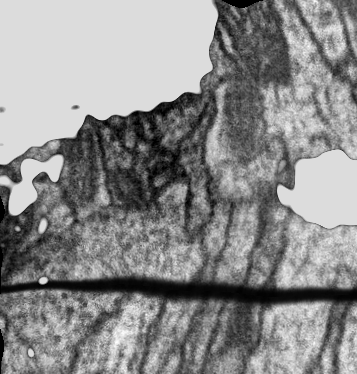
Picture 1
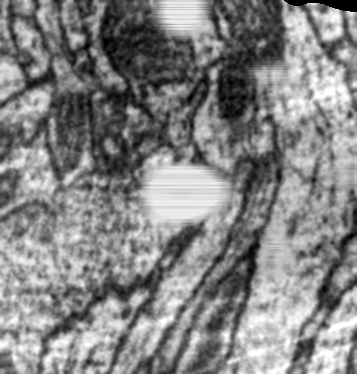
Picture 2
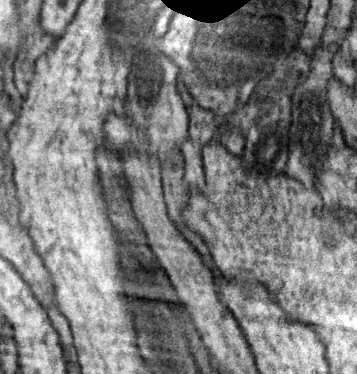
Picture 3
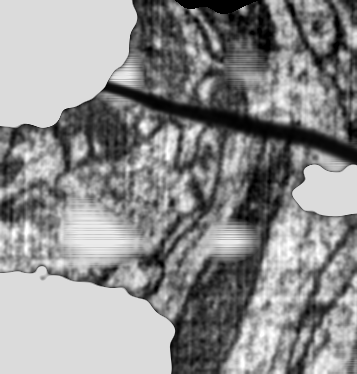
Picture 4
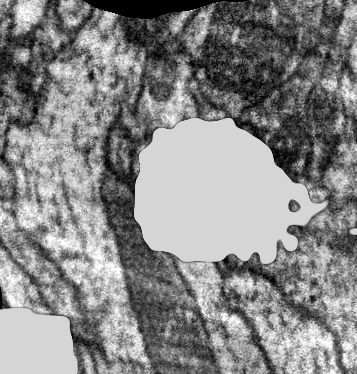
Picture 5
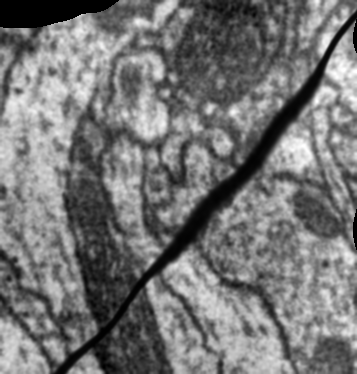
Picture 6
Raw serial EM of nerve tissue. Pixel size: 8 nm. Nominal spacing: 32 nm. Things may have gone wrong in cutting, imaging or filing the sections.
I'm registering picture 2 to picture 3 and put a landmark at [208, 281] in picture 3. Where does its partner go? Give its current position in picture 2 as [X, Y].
[165, 280]

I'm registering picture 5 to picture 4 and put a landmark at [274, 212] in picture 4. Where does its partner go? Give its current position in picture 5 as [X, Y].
[118, 229]

